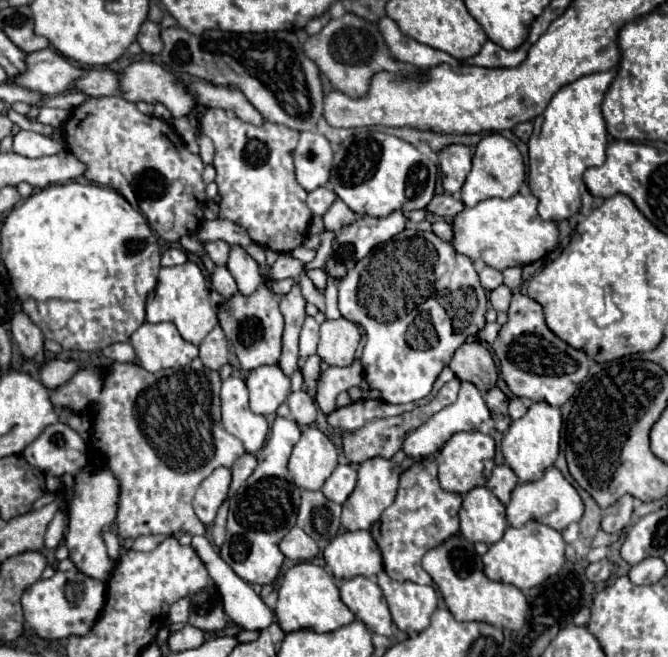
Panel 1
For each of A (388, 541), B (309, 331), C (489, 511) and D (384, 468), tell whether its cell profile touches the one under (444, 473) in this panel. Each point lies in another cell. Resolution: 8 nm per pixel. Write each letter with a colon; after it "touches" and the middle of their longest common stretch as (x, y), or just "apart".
A: touches (439, 482)
B: apart
C: touches (473, 488)
D: apart

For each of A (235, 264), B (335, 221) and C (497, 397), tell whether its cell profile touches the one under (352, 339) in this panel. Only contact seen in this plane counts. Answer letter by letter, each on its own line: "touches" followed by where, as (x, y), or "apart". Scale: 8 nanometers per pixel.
A: apart
B: apart
C: apart

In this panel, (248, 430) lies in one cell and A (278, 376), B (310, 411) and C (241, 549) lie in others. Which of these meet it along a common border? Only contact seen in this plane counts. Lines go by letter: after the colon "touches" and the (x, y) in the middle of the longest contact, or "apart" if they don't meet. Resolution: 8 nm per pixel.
A: touches (248, 400)
B: apart
C: touches (266, 438)

